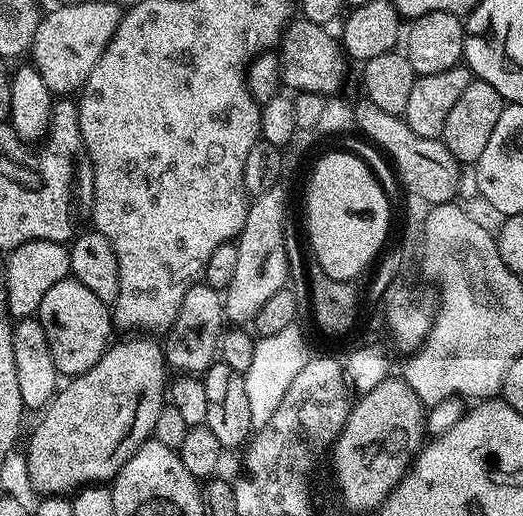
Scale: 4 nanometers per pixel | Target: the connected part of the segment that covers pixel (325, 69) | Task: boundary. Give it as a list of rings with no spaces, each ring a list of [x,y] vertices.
[[[298,17],[289,23],[284,34],[281,35],[279,43],[281,81],[290,91],[326,96],[340,92],[341,85],[345,82],[347,55],[342,50],[340,41],[334,35],[332,38],[329,32],[326,27]]]

